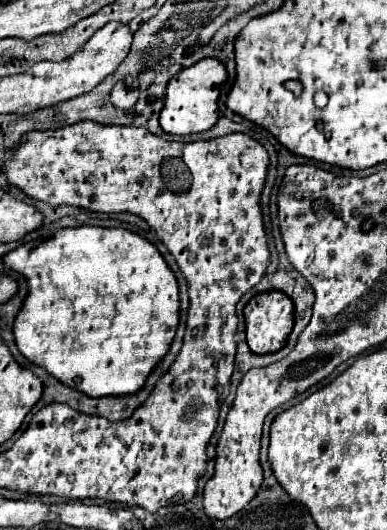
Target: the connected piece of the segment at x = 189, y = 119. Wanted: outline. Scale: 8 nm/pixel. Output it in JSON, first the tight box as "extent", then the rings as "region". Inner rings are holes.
{"extent":[159,58,227,136],"region":[[[203,58],[203,60],[195,62],[193,66],[179,70],[167,82],[165,104],[163,104],[163,110],[159,114],[159,124],[161,124],[163,132],[185,136],[185,134],[209,130],[219,118],[219,108],[217,108],[219,92],[217,90],[225,80],[227,80],[227,70],[215,58]]]}

